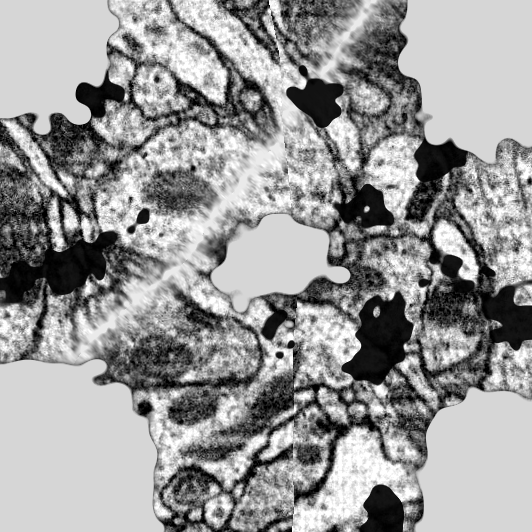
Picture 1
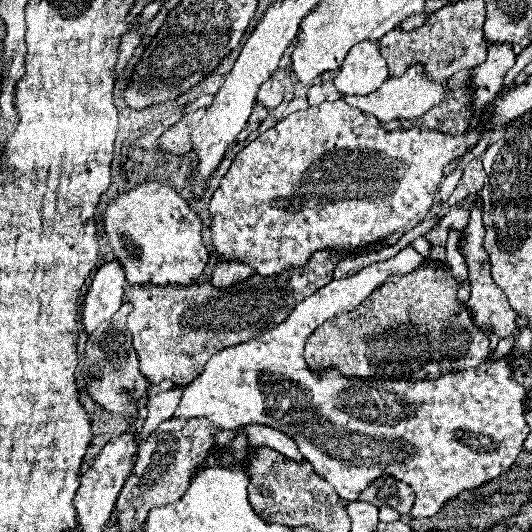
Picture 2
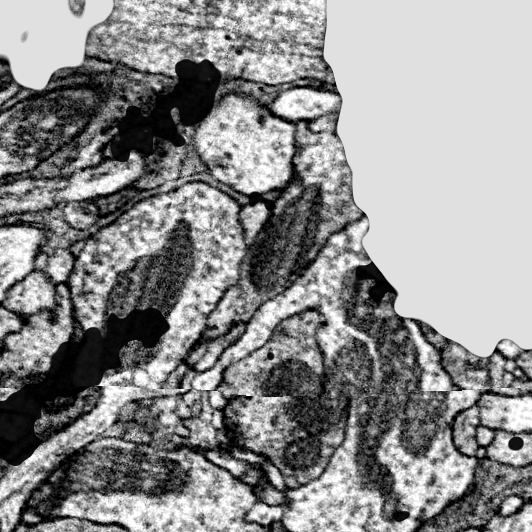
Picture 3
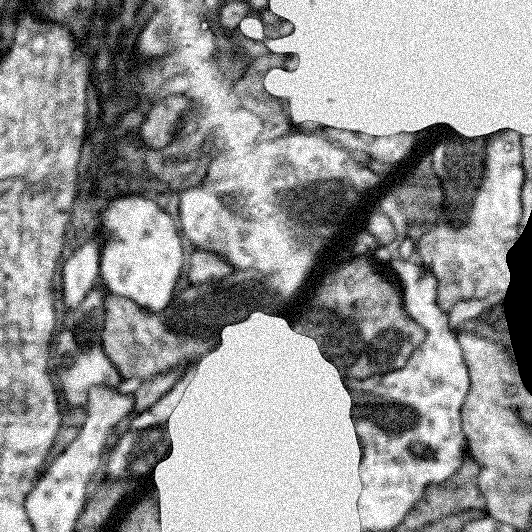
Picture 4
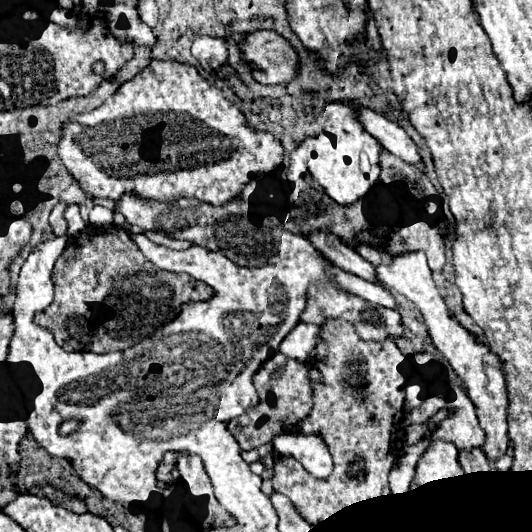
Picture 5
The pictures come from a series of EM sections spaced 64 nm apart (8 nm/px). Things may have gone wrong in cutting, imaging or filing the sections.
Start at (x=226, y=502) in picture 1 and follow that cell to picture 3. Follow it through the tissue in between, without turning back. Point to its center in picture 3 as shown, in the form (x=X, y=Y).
(x=528, y=413)

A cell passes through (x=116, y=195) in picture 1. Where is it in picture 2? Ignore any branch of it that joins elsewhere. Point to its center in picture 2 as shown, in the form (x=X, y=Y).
(x=329, y=178)

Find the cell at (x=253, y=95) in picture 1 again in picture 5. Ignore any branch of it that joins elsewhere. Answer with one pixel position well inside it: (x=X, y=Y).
(x=211, y=52)

